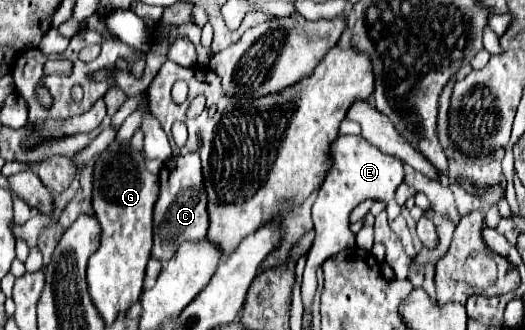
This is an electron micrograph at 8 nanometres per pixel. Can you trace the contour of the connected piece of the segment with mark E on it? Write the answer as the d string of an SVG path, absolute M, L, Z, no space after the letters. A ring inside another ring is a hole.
M341 135L333 143L331 153L333 153L333 167L327 173L327 177L319 189L317 201L313 203L313 209L311 209L311 217L313 217L313 225L315 225L313 229L315 229L317 237L309 251L305 273L303 273L301 291L303 291L305 309L311 307L311 301L313 301L315 289L317 289L317 277L315 277L317 267L323 261L327 261L327 257L333 257L335 253L355 245L353 233L349 231L349 213L367 199L385 203L388 219L395 219L401 213L401 207L395 201L395 191L403 183L405 171L403 171L403 163L397 157L381 153L379 149L375 149L375 145L371 145L361 135L359 137Z

